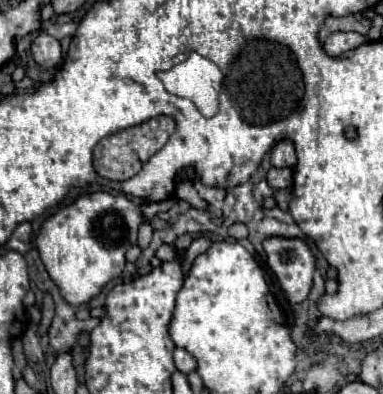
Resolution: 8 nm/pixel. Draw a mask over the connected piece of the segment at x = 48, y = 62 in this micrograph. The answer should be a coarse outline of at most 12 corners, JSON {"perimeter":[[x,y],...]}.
{"perimeter":[[40,32],[32,56],[40,66],[62,64],[60,42]]}

